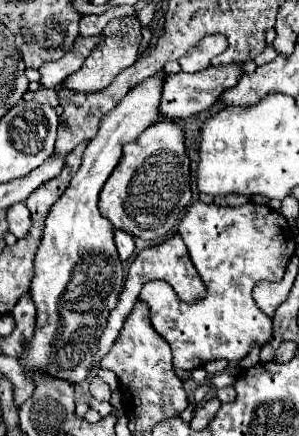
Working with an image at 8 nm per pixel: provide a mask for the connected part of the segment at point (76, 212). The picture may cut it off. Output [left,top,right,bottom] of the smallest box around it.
[19,71,165,383]

